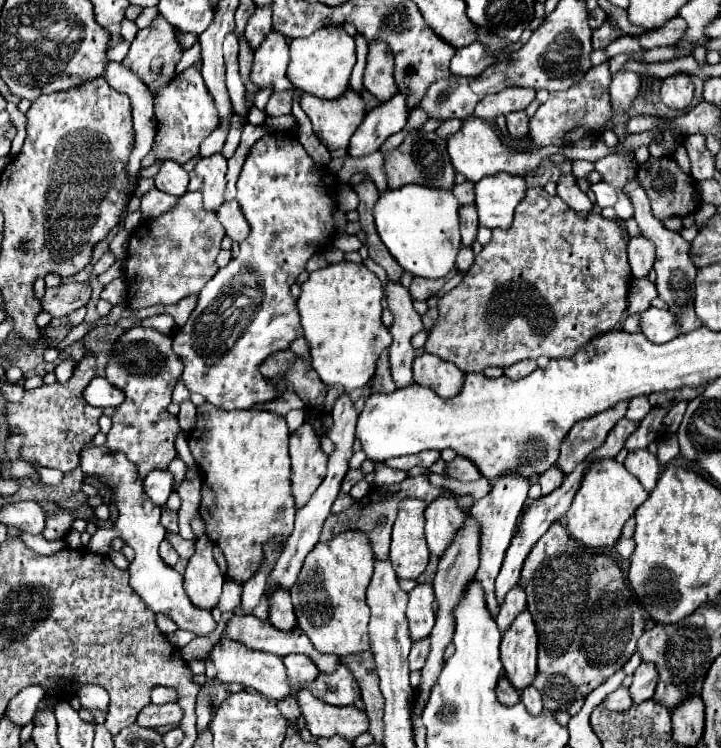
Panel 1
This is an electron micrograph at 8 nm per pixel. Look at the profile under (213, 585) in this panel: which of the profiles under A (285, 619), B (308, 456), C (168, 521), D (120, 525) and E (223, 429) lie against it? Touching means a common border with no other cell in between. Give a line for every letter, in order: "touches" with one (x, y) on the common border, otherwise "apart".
A: apart
B: apart
C: apart
D: touches (190, 599)
E: touches (209, 539)

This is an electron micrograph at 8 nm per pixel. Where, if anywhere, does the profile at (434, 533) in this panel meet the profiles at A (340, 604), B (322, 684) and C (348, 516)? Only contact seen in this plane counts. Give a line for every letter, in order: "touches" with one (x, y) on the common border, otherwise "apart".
A: apart
B: apart
C: touches (438, 497)

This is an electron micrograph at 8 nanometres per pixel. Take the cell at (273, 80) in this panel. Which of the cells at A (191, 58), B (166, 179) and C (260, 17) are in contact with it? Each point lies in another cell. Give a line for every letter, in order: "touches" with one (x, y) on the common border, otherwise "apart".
A: apart
B: apart
C: touches (262, 41)

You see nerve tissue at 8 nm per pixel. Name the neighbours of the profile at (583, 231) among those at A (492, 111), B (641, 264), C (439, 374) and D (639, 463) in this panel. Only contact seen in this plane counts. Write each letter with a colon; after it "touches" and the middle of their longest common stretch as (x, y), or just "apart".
A: apart
B: touches (628, 261)
C: touches (447, 361)
D: apart

